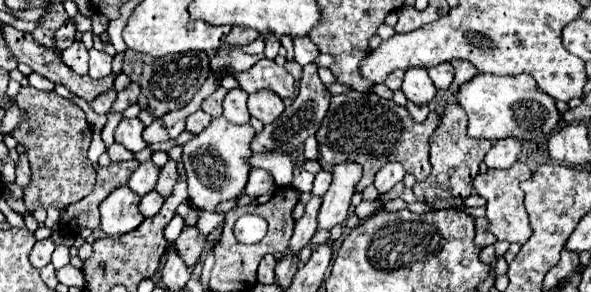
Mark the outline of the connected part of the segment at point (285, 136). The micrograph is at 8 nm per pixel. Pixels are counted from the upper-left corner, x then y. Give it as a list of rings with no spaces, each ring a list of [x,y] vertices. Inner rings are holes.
[[[311,62],[303,68],[303,78],[299,82],[297,98],[291,102],[291,106],[285,108],[285,112],[279,116],[279,120],[275,120],[273,124],[267,124],[263,128],[263,132],[255,136],[255,142],[251,142],[251,150],[255,150],[255,152],[273,152],[275,150],[275,152],[289,152],[291,154],[291,152],[299,150],[309,136],[317,134],[321,120],[327,114],[329,100],[331,100],[331,94],[327,92],[323,82],[319,80],[317,68],[319,66],[315,62]]]

